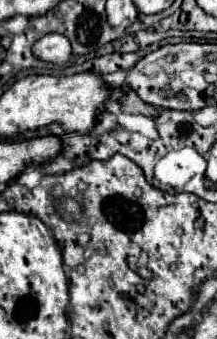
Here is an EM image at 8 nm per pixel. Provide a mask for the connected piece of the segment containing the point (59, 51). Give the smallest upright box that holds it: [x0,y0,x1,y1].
[33,34,71,64]

